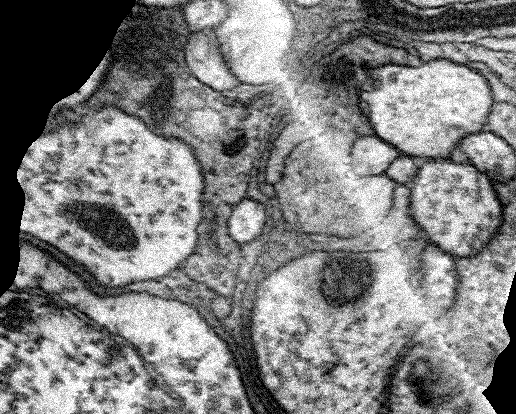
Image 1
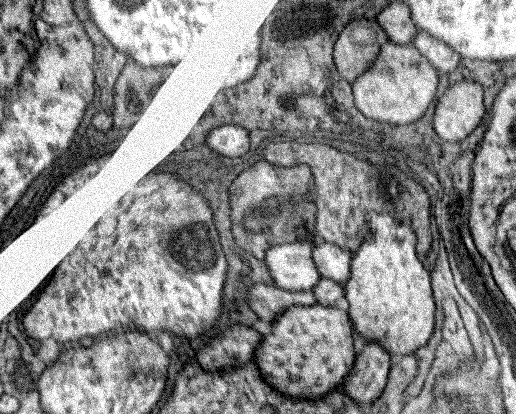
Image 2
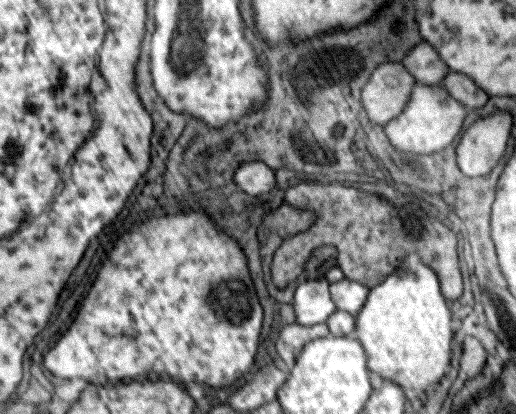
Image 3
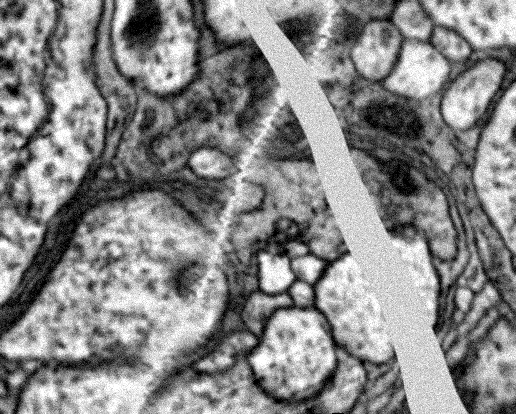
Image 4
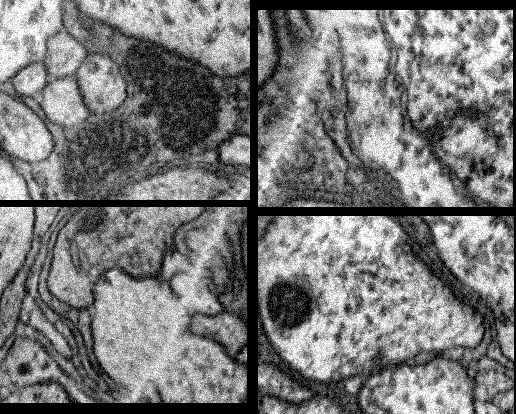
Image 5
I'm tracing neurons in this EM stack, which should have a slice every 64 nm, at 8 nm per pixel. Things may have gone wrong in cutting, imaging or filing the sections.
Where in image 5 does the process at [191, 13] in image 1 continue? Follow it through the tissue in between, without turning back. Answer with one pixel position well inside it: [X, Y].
[65, 55]

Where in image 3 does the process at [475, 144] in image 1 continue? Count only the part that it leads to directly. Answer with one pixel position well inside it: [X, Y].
[384, 411]

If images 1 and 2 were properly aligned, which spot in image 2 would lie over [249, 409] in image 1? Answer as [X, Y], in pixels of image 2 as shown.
[19, 189]

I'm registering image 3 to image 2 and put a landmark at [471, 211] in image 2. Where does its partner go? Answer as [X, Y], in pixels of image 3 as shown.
[498, 252]

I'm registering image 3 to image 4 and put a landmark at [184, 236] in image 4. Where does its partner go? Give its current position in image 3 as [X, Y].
[225, 254]

